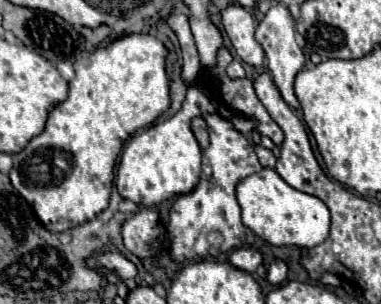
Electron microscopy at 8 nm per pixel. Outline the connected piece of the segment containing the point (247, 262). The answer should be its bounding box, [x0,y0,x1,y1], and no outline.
[230,247,262,273]

